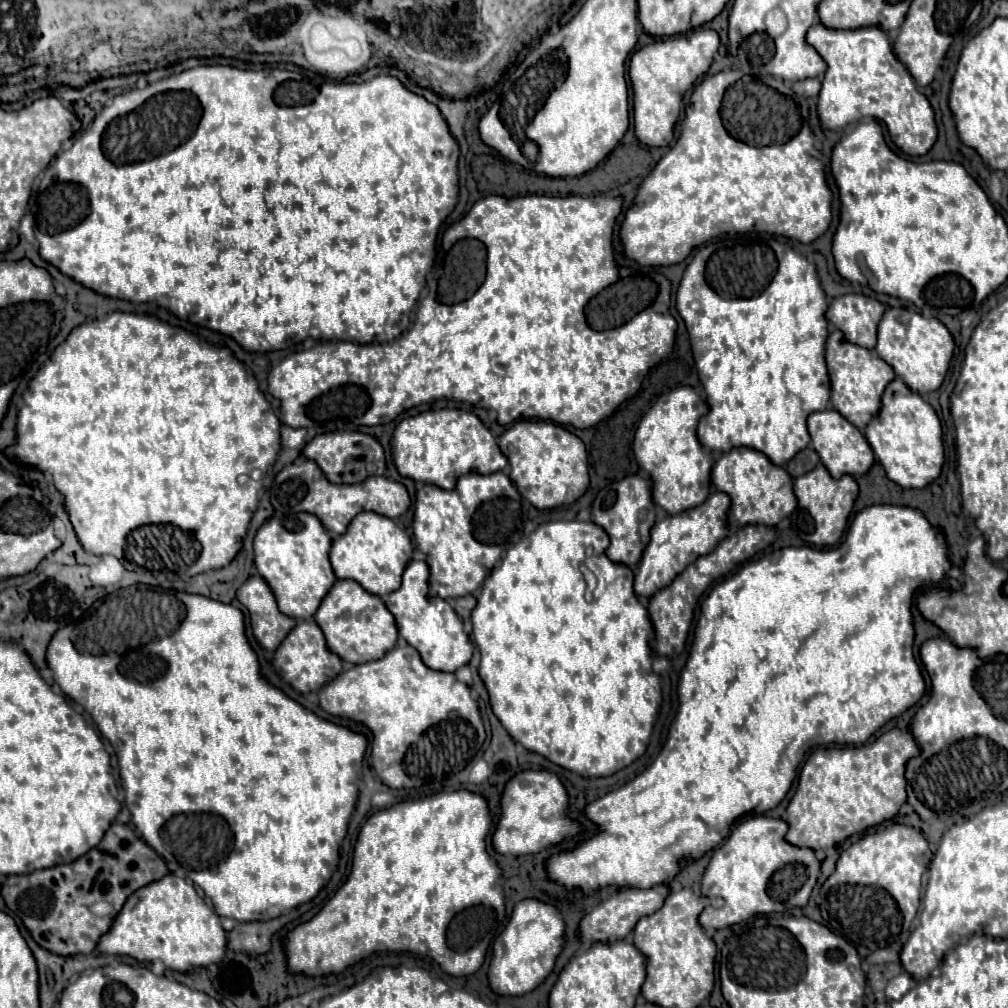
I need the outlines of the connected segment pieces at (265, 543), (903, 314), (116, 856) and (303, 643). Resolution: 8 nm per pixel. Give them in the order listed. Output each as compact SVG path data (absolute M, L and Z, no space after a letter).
M296 513L290 517L272 517L258 529L256 539L254 539L254 563L258 567L258 573L272 587L272 591L278 599L278 607L284 615L294 617L298 621L310 619L316 613L320 601L326 597L326 593L336 583L336 575L332 571L330 557L328 557L330 545L332 545L332 539L330 539L328 531L320 523L320 519L312 513Z
M890 307L878 325L876 353L908 383L908 387L912 387L912 391L930 393L936 391L946 377L954 355L954 339L938 319L926 319L914 311Z
M114 823L98 847L68 865L40 869L26 875L10 875L2 885L6 905L24 921L34 941L56 955L92 953L104 933L112 927L112 917L96 917L90 905L106 901L112 903L116 913L126 899L140 887L168 875L162 857L124 823Z
M300 621L288 633L288 637L282 641L282 645L278 647L278 651L274 655L274 667L286 683L290 683L294 689L298 689L302 693L320 691L328 681L338 677L340 671L344 669L342 659L328 649L324 633L314 621Z

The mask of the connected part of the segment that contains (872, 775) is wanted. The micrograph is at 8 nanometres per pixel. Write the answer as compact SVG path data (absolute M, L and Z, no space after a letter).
M890 729L864 747L820 747L804 763L798 789L786 807L788 843L796 847L828 849L850 835L892 819L906 803L906 763L920 755L910 731Z

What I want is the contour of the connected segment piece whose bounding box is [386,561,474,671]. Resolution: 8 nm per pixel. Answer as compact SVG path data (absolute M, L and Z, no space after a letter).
M410 561L402 575L402 585L398 591L386 597L386 607L396 617L400 635L420 651L424 663L436 671L456 671L474 655L474 645L470 637L464 633L464 623L452 605L444 599L430 597L428 593L428 577L430 567L426 561Z

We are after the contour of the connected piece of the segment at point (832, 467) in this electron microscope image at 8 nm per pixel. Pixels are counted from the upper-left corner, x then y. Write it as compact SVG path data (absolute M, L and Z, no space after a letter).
M836 409L816 411L808 417L808 433L812 437L812 445L818 451L822 463L828 467L830 475L834 479L840 479L842 475L862 475L866 473L874 463L874 453L866 441L866 437L854 427L846 417L842 417Z

